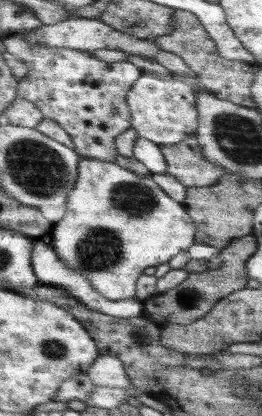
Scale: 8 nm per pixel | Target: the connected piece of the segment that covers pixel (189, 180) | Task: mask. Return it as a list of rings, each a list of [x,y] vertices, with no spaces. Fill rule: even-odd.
[[[195,134],[184,139],[178,145],[161,146],[167,162],[167,173],[186,187],[205,187],[216,183],[226,174],[224,168],[214,166],[202,154]]]

